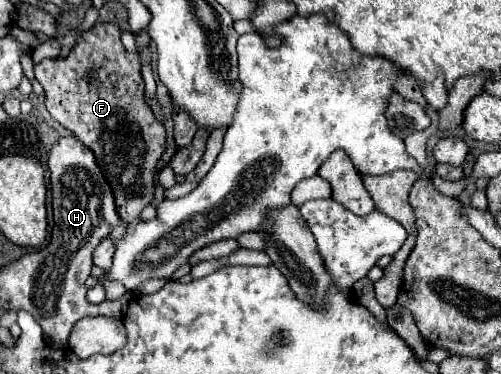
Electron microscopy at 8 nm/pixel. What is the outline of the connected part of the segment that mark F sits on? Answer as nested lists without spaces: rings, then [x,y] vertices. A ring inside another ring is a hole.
[[[117,18],[109,22],[97,22],[89,32],[79,36],[67,58],[45,58],[43,62],[39,62],[35,66],[35,78],[45,90],[45,108],[49,110],[49,114],[93,150],[97,164],[101,166],[101,172],[113,190],[121,222],[135,226],[141,222],[141,210],[149,206],[155,196],[155,166],[165,148],[165,128],[155,118],[153,110],[143,102],[145,84],[141,76],[141,62],[137,54],[125,50],[121,32],[123,30]],[[89,70],[95,70],[97,82],[87,82],[83,78]]]

